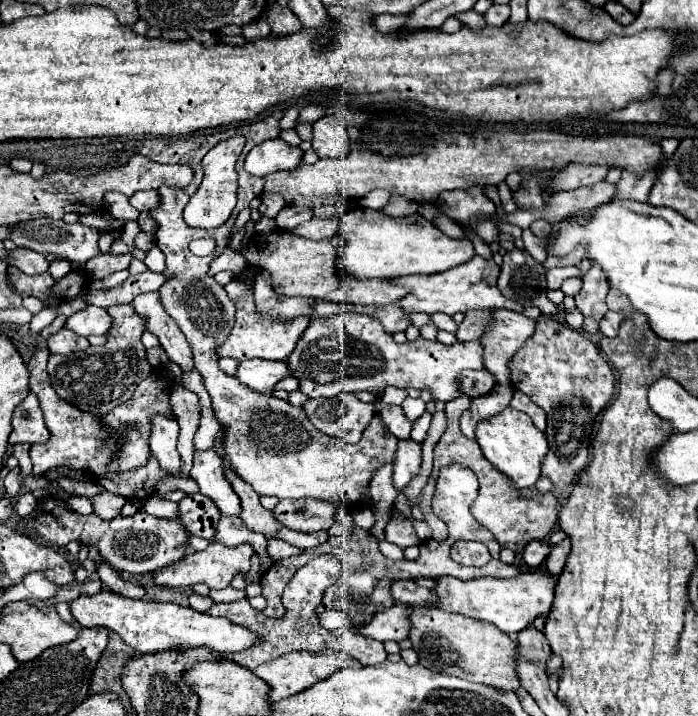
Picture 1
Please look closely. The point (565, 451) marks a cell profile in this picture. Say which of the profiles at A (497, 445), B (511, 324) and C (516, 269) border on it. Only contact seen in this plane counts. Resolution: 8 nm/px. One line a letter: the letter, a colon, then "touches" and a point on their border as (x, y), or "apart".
A: touches (545, 453)
B: touches (516, 352)
C: touches (549, 316)

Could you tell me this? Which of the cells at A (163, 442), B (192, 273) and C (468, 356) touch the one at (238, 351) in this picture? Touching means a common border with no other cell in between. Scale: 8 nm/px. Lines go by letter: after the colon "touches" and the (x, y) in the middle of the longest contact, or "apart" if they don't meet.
A: apart
B: touches (234, 320)
C: touches (299, 339)

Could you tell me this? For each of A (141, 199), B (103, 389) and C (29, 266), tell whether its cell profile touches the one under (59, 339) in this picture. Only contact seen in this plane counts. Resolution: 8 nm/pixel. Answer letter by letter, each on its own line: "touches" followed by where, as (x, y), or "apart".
A: apart
B: touches (70, 353)
C: apart

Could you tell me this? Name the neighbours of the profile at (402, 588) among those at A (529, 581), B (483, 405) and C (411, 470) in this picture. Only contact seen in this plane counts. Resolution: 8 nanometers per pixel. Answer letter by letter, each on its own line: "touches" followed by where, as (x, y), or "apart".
A: touches (437, 596)
B: apart
C: apart

